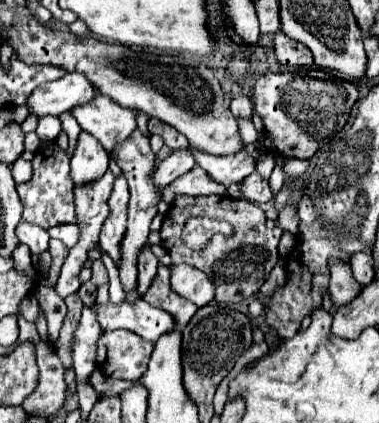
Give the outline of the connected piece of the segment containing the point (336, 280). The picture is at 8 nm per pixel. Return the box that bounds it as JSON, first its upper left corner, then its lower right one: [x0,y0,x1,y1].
[329,263,361,309]

